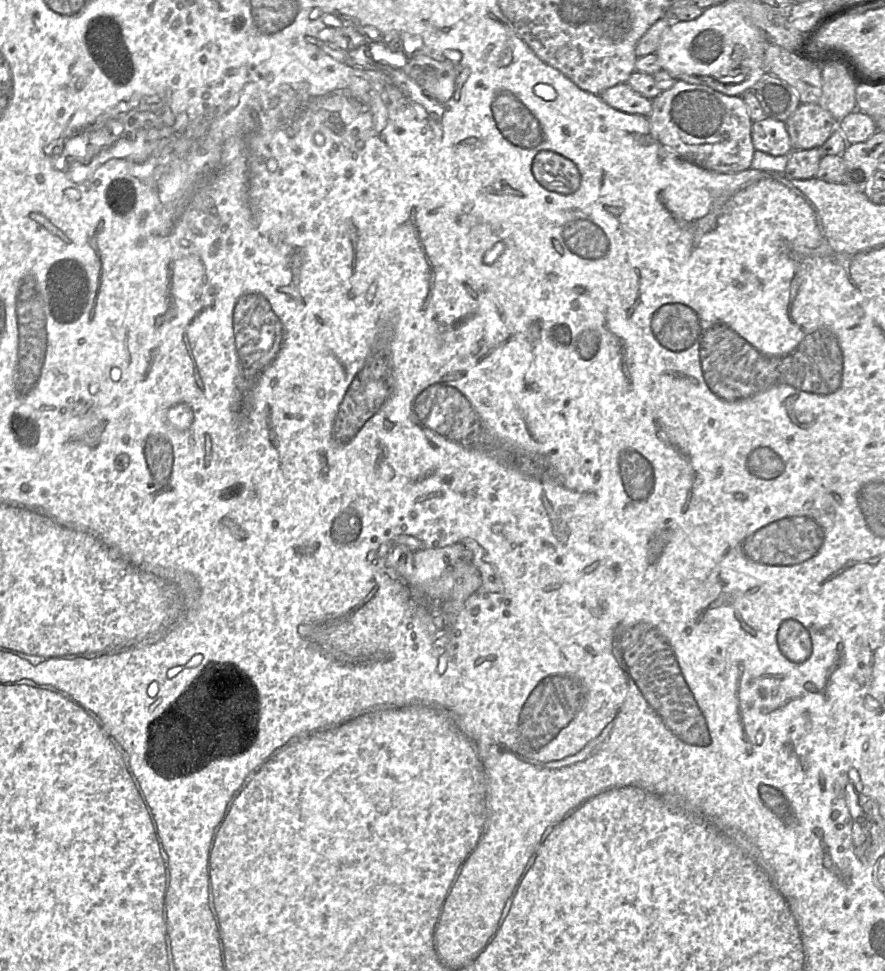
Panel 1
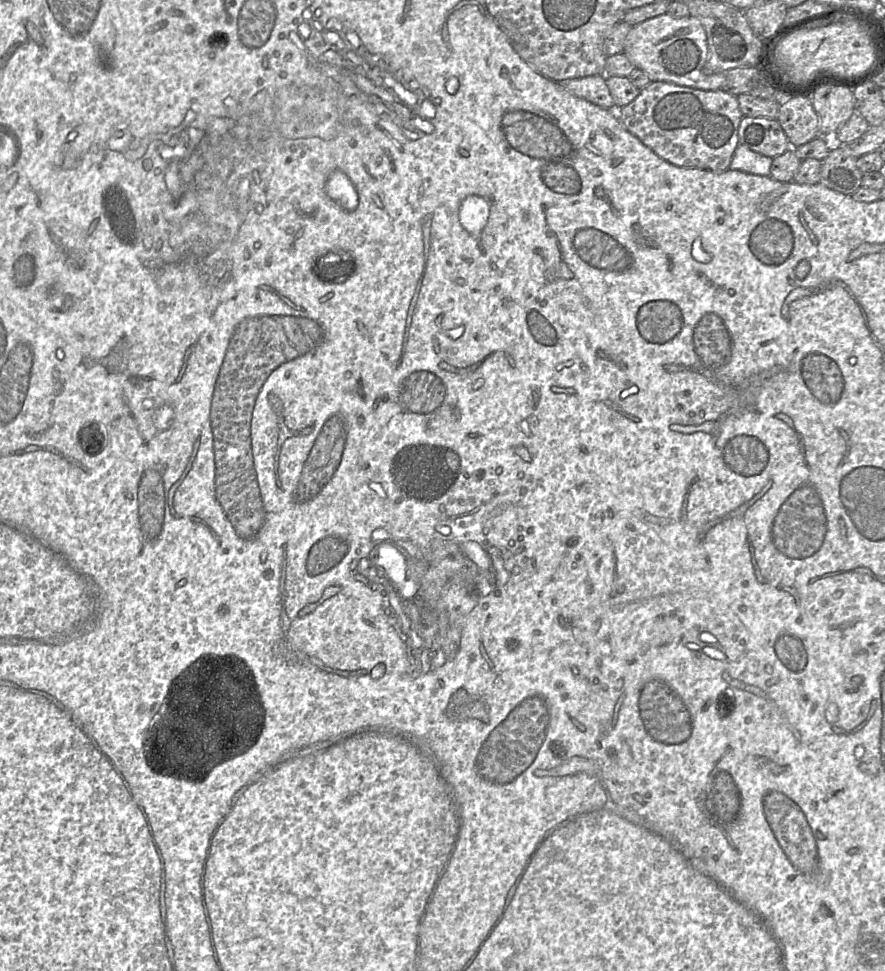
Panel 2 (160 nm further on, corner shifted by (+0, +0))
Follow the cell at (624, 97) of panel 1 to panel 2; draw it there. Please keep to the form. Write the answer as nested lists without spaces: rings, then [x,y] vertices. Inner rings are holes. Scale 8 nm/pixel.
[[[593,75],[558,82],[571,94],[587,100],[601,108],[615,110],[614,100],[605,82],[606,76]]]

